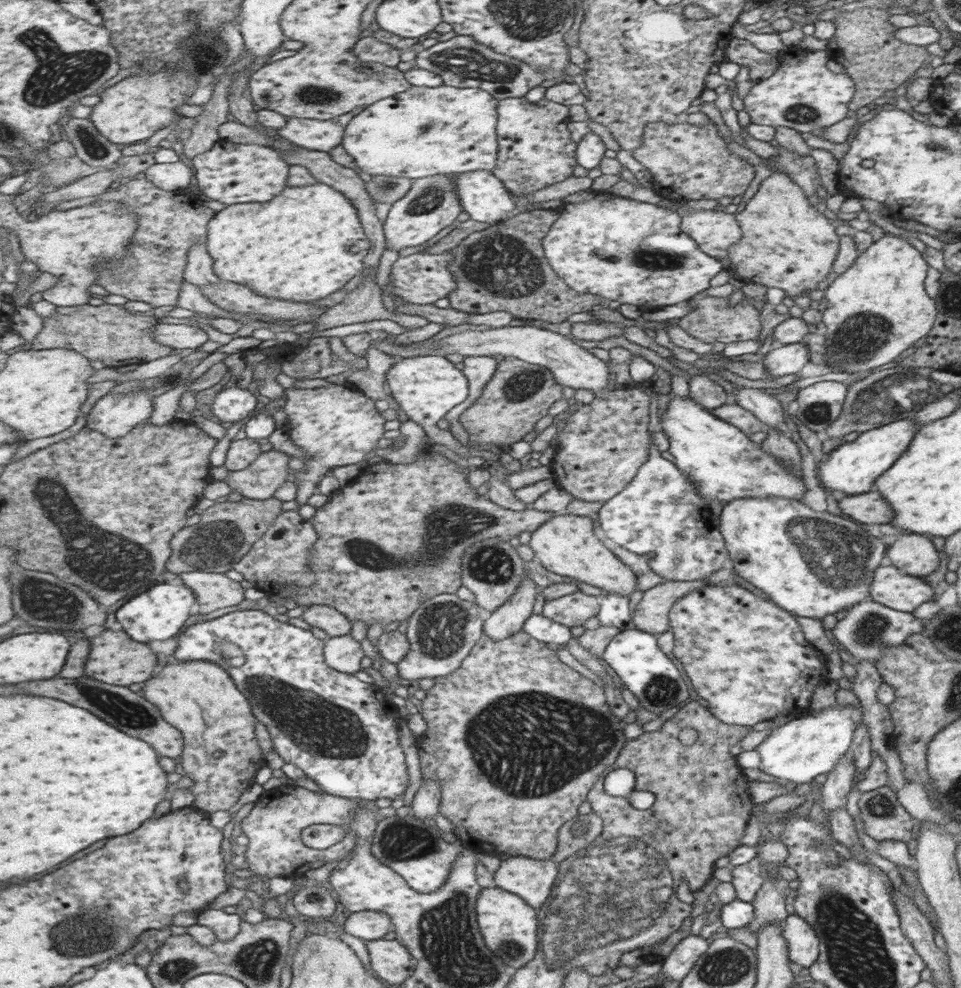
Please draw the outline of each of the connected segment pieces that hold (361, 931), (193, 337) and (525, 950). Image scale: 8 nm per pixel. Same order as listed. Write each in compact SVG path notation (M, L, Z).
M369 910L351 913L345 921L344 930L366 943L383 939L385 934L395 931L395 925L387 913Z
M156 323L154 339L159 344L185 350L185 348L197 349L199 346L203 346L210 336L201 326Z
M481 888L476 901L476 922L484 943L493 954L504 962L509 971L521 968L536 956L537 948L537 918L535 909L528 906L523 899L515 894L499 888Z

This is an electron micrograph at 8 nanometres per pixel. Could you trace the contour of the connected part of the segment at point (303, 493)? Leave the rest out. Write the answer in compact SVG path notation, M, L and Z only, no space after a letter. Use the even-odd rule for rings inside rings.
M339 384L329 388L313 388L313 390L300 390L289 388L286 390L287 402L283 406L283 410L287 414L288 425L290 431L288 433L290 439L303 452L303 462L307 472L293 472L293 479L298 482L299 492L296 502L299 506L308 504L309 499L317 492L317 484L321 482L321 478L331 474L332 470L340 466L357 464L365 462L363 466L367 466L367 454L374 451L377 444L382 440L385 432L385 418L381 416L379 410L375 408L375 400L367 397L361 390L349 384L339 386Z

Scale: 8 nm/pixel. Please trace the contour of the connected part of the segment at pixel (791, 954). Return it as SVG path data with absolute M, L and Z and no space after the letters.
M787 915L782 923L788 957L804 969L816 963L819 956L819 936L812 930L804 918Z

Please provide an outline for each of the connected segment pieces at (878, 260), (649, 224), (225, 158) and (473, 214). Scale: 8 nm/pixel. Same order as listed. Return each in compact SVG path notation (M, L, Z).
M883 235L865 248L845 269L833 277L825 289L825 309L820 321L825 325L824 358L829 368L837 372L867 372L875 366L891 362L897 354L909 348L915 340L931 332L935 318L934 300L923 290L927 264L909 242L895 235Z
M596 196L577 204L564 204L543 238L544 257L569 287L633 306L657 308L676 305L697 296L721 272L721 264L705 254L684 233L680 216L656 204L616 196Z
M221 139L210 151L198 154L191 161L202 198L217 200L226 205L267 203L279 197L288 187L291 165L273 147Z
M474 170L471 173L457 173L456 189L460 196L464 211L470 215L470 218L479 222L487 222L489 227L507 221L509 212L513 210L513 200L507 192L507 187L490 170Z

